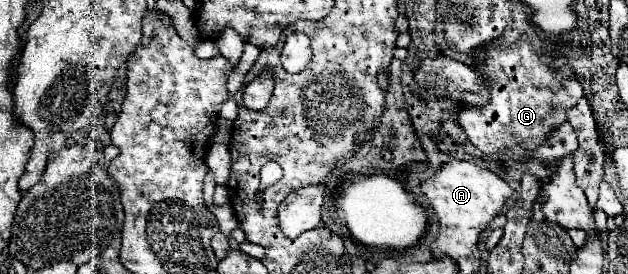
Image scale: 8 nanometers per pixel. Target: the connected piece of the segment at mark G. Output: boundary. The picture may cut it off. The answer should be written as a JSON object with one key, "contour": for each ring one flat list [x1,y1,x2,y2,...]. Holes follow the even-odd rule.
{"contour":[[523,37,517,47,503,47,503,49,491,47,491,49,487,49,485,61,481,61,479,67,483,67,491,73,491,81,487,83,491,89,491,101,485,107,465,107,459,113,461,127,465,129,471,143,479,151,501,153,501,155,511,157,513,161,529,163,533,151,537,149,535,145,543,143,545,135,549,135,549,131,555,131,557,127,561,127,561,123,567,121,567,109,577,105,577,101,583,97,583,89,581,89,579,81,575,79,571,69,561,69,561,73,557,73,557,71,551,71,545,63,541,63,539,57,531,51,527,37],[517,145,521,145,525,149,525,153,513,153,513,149]]}

